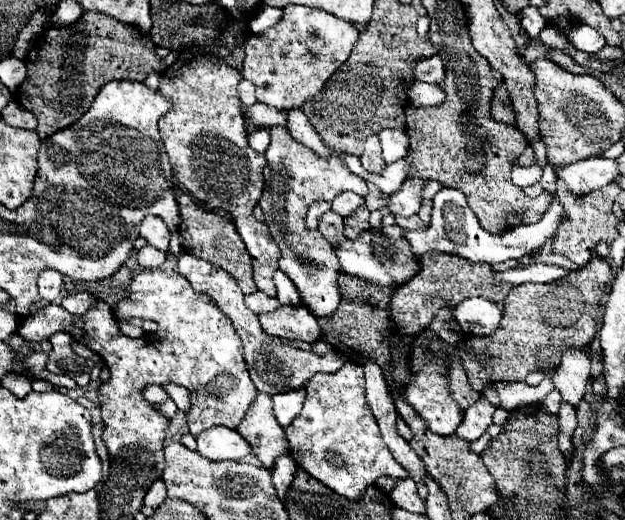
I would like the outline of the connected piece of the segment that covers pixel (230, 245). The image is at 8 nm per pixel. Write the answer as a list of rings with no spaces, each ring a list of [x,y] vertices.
[[[176,185],[174,187],[174,195],[176,195],[176,201],[178,201],[178,207],[180,207],[180,225],[178,225],[178,233],[182,237],[182,247],[186,253],[194,255],[194,257],[200,257],[204,261],[210,261],[212,265],[218,265],[222,269],[226,269],[228,273],[232,273],[238,283],[240,283],[240,289],[244,291],[244,295],[250,295],[254,293],[258,287],[252,279],[252,261],[250,261],[250,255],[246,251],[246,245],[236,229],[236,225],[232,221],[226,221],[210,211],[204,211],[202,207],[198,207],[196,203],[192,203],[192,199]]]

